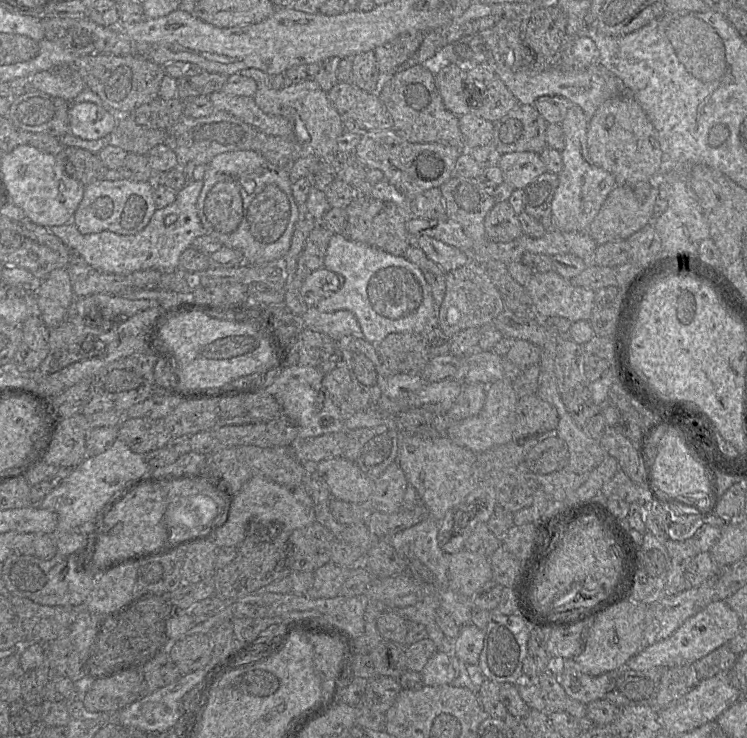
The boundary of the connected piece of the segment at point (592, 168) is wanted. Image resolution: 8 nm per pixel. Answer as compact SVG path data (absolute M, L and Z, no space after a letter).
M570 104L561 126L565 134L565 147L561 151L563 169L558 174L559 184L551 205L553 227L562 231L588 230L617 185L616 179L591 160L587 148L587 118L579 105Z

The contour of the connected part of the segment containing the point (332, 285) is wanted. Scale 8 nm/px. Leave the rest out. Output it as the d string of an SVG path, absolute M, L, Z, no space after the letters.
M324 267L308 274L301 287L301 296L309 307L316 307L321 299L338 291L344 278Z

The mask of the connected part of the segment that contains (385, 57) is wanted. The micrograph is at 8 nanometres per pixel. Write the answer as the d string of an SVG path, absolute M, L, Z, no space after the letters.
M415 31L404 33L374 49L375 57L383 75L393 75L404 67L418 51L423 42L424 32Z

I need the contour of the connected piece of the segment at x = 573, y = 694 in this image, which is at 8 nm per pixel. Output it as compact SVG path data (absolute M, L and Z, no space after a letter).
M574 659L554 660L553 672L568 697L583 704L603 699L610 684L610 674L586 674Z

